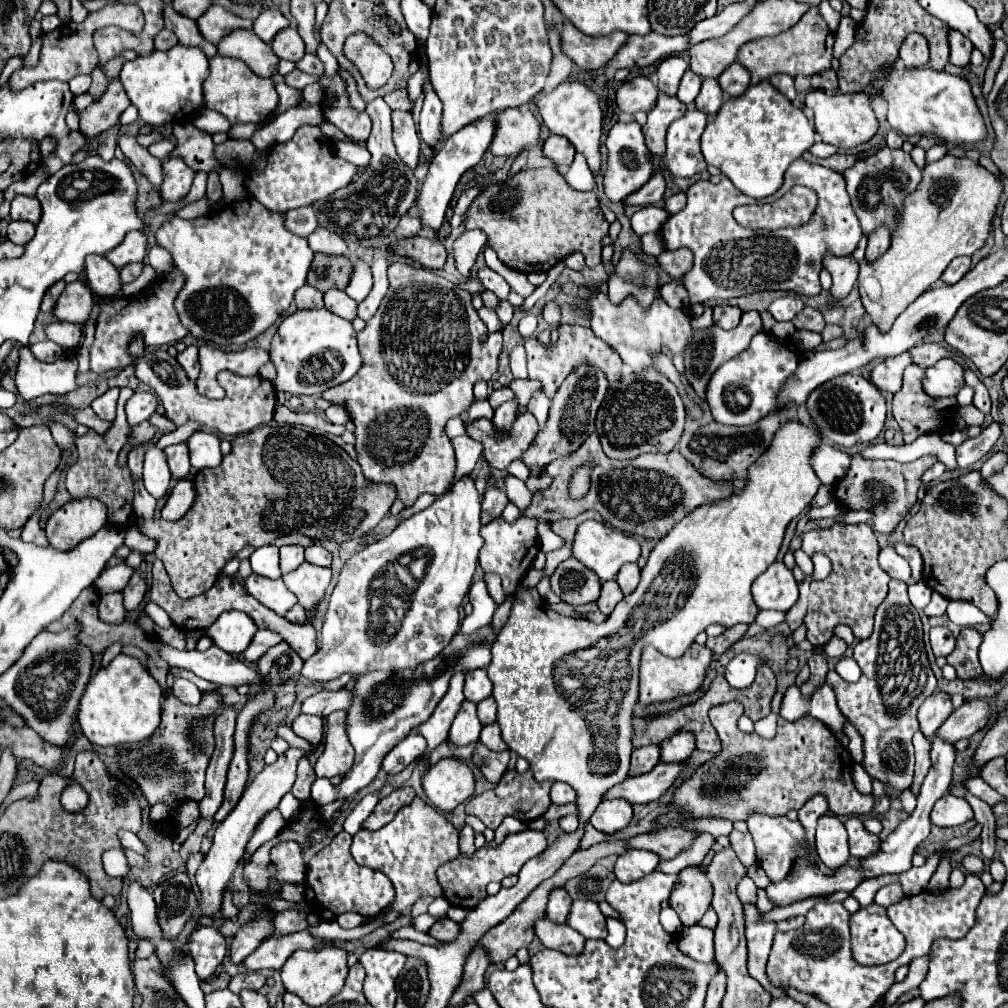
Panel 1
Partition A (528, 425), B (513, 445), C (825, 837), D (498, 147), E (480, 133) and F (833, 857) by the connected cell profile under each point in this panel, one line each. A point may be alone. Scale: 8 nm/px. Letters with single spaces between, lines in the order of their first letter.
A B
C F
D
E

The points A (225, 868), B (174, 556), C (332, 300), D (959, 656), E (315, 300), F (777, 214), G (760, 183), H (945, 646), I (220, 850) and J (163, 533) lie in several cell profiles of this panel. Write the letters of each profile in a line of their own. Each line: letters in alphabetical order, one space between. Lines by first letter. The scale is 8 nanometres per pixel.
A I
B J
C
D
E
F
G
H

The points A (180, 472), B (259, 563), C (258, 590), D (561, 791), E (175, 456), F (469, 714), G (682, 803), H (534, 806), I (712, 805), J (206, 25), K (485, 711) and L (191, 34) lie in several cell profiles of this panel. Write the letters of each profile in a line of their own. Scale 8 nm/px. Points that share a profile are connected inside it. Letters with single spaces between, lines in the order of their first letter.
A E
B
C
D
F
G I
H
J
K
L

